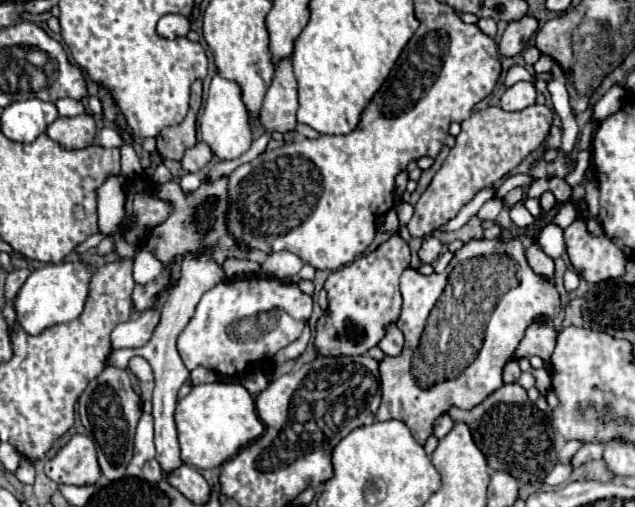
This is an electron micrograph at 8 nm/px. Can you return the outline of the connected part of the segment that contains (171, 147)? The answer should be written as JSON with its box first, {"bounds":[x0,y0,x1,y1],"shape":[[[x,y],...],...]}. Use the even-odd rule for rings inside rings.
{"bounds":[157,80,201,160],"shape":[[[197,80],[191,86],[191,102],[189,102],[189,112],[187,112],[185,120],[177,126],[163,130],[157,136],[157,152],[163,158],[181,160],[185,150],[189,150],[197,144],[197,140],[195,140],[195,120],[197,120],[199,108],[201,108],[201,80]]]}

